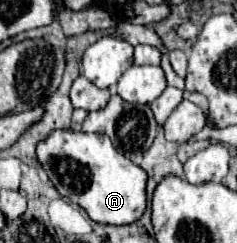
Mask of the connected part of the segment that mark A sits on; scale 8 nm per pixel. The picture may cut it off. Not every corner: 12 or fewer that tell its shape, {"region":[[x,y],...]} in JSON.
{"region":[[52,131],[36,155],[92,221],[146,211],[146,171],[106,135]]}

